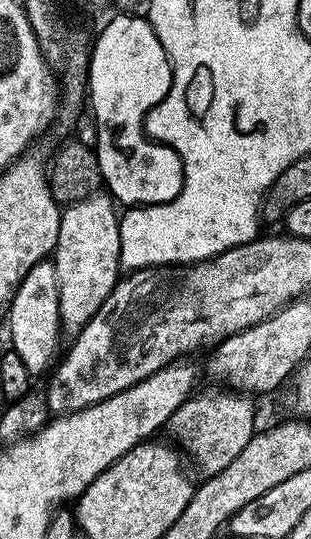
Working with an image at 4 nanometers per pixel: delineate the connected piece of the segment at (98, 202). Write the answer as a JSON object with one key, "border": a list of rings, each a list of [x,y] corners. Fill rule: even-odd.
{"border":[[[96,191],[62,210],[53,260],[59,292],[59,323],[64,334],[74,339],[98,313],[121,278],[120,214],[107,191]]]}

